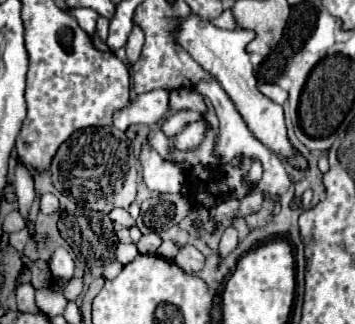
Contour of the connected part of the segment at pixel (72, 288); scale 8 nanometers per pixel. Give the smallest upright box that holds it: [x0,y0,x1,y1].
[65,277,83,299]

